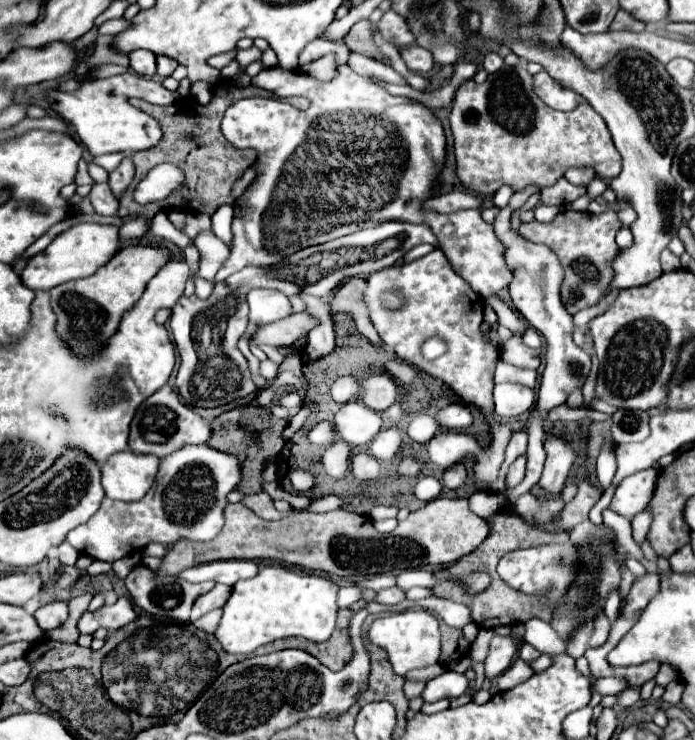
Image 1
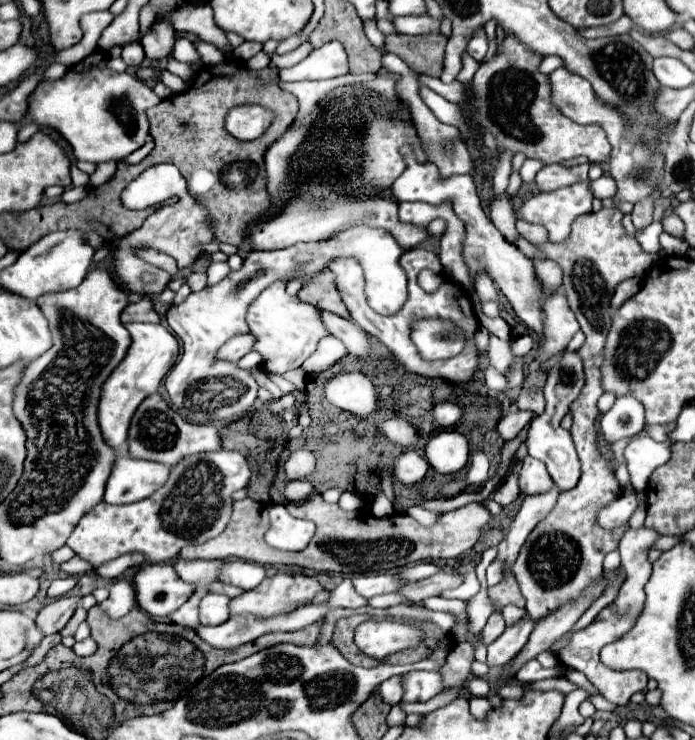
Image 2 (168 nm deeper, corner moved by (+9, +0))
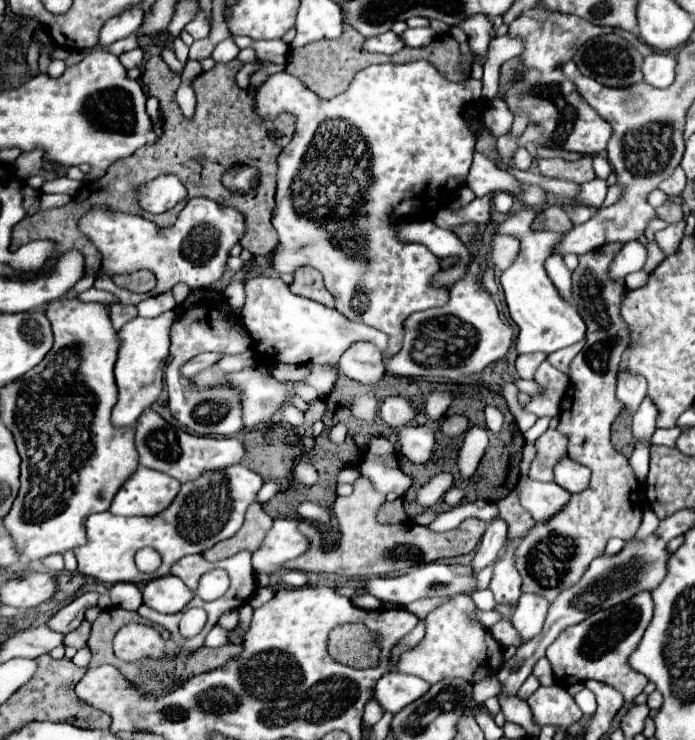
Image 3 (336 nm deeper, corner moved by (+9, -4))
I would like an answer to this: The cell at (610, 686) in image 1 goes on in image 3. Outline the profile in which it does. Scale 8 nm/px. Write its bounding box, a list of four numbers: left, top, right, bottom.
[472,675,502,705]

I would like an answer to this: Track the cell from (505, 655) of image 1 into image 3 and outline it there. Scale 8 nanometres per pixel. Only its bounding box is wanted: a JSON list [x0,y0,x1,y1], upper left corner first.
[512,593,550,643]

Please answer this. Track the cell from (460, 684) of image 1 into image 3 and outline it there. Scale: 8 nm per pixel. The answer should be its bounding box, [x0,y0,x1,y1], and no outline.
[374,671,432,713]

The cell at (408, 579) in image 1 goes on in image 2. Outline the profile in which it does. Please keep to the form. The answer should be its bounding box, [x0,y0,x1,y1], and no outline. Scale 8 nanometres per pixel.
[441,555,480,599]

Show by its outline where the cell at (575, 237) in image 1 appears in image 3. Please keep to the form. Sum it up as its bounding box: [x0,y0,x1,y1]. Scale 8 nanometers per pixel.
[516,243,642,601]

